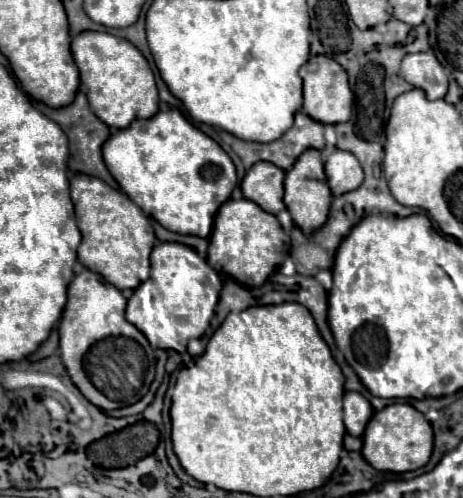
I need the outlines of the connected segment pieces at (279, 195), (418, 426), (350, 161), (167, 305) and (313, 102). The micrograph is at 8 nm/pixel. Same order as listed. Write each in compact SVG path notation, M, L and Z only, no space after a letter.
M259 161L247 171L245 179L241 181L241 189L247 199L257 201L257 205L261 205L261 209L275 215L281 209L285 209L283 179L285 179L283 169L279 169L273 163Z
M393 403L381 411L375 411L375 415L371 417L363 435L361 453L379 471L405 473L427 465L431 451L433 451L433 429L431 423L425 419L425 415L419 413L415 407L411 407L409 403Z
M335 149L325 159L325 175L333 195L343 195L363 183L363 169L357 157L343 149Z
M157 243L151 251L150 277L135 289L127 303L127 321L137 325L153 347L185 353L187 341L201 337L209 327L222 287L218 273L191 247Z
M315 55L301 67L299 75L303 79L303 113L305 115L313 117L319 123L349 121L351 109L353 109L353 91L349 87L345 69L337 61L325 55Z

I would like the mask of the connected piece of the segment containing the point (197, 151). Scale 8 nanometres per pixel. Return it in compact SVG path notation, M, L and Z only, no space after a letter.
M161 109L151 119L137 119L129 127L115 131L103 145L103 159L121 189L165 229L181 235L209 237L217 209L231 197L237 173L231 157L205 133L193 127L177 109Z

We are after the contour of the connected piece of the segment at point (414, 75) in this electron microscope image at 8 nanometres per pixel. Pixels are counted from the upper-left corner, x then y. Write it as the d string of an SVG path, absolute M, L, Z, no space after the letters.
M431 51L405 55L401 61L401 77L409 85L423 89L427 99L443 99L447 93L447 71Z

